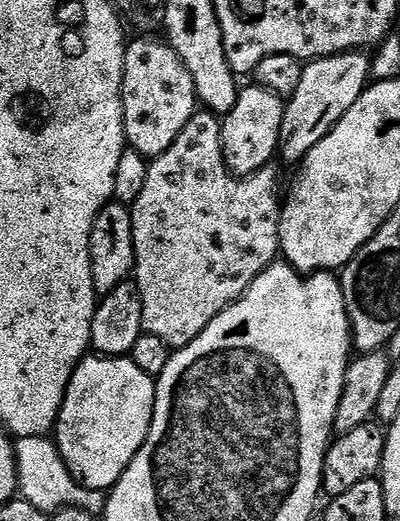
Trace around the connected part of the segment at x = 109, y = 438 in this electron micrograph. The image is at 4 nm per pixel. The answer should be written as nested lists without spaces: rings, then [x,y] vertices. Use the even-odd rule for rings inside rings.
[[[89,353],[80,360],[80,364],[74,369],[74,373],[68,381],[68,391],[64,394],[64,399],[60,405],[60,415],[56,418],[54,428],[54,442],[57,450],[60,451],[60,457],[68,471],[78,482],[84,487],[89,487],[92,491],[107,492],[122,477],[122,473],[130,465],[130,461],[134,461],[134,457],[138,453],[138,449],[142,449],[142,445],[146,441],[146,437],[150,433],[150,425],[154,417],[154,401],[156,400],[156,379],[151,375],[142,373],[142,369],[138,369],[138,365],[134,365],[131,357],[109,357],[107,355],[98,355]]]

